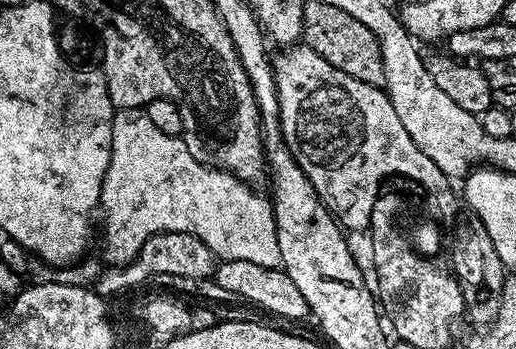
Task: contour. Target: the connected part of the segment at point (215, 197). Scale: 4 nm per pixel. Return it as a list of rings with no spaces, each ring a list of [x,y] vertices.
[[[120,109],[113,114],[110,165],[100,190],[98,211],[104,214],[104,239],[108,242],[111,262],[116,265],[129,263],[150,236],[177,231],[198,237],[221,260],[237,259],[254,261],[254,265],[281,266],[271,202],[230,172],[204,167],[194,161],[183,138],[162,133],[162,129],[157,129],[148,114],[140,109]]]

